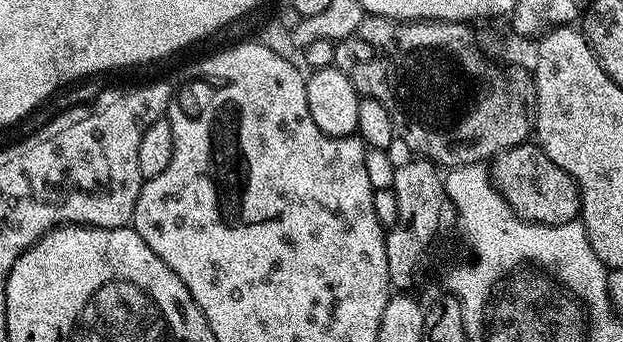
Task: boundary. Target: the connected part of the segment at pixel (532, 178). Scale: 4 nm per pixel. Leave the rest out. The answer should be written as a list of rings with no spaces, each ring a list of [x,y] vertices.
[[[525,141],[520,146],[510,146],[490,159],[489,169],[496,192],[524,222],[560,226],[580,217],[579,185],[565,168],[557,168],[539,145]]]

